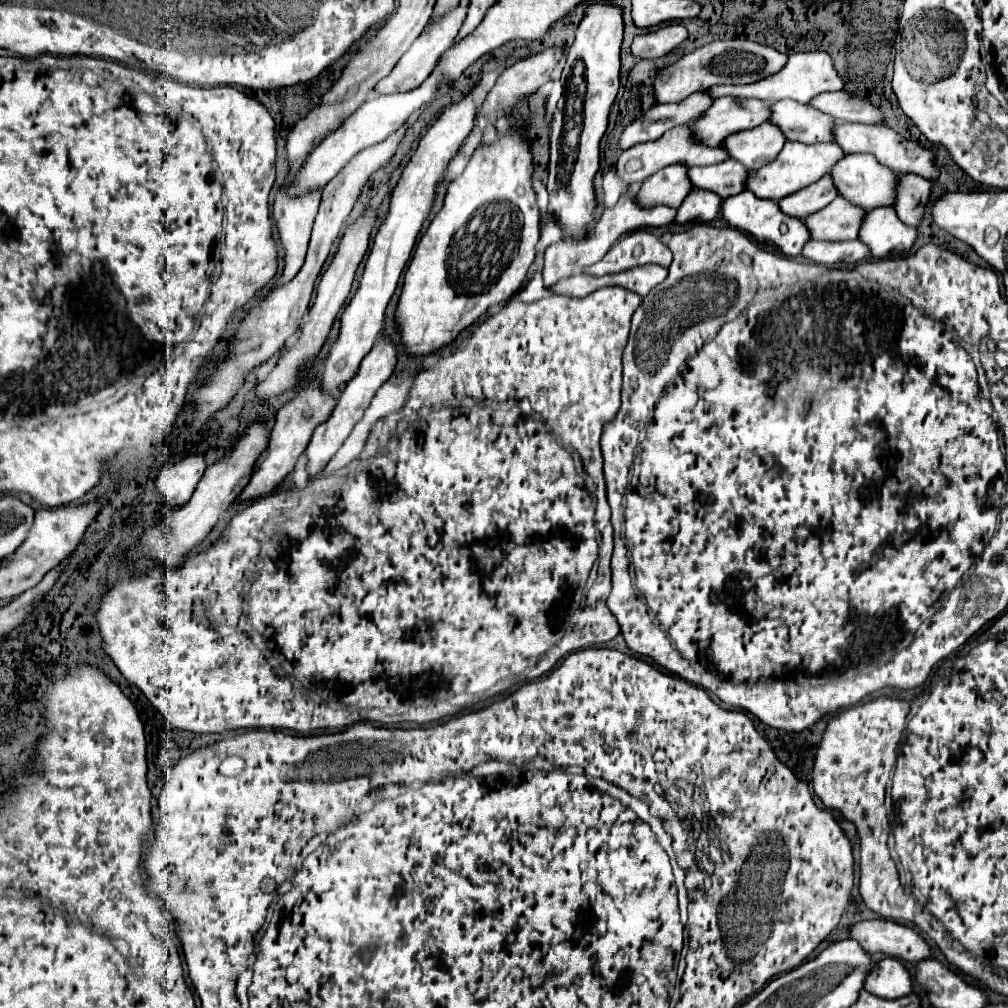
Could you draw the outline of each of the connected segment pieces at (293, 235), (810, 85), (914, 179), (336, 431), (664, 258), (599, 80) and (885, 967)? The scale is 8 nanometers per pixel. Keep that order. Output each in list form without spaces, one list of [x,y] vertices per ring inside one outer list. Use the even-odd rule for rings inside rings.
[[[285,182],[281,186],[281,190],[277,192],[275,196],[275,204],[273,204],[273,220],[277,222],[277,228],[279,228],[279,238],[285,246],[285,270],[283,270],[283,276],[277,280],[275,288],[279,284],[285,284],[287,280],[291,280],[291,276],[295,276],[295,272],[299,272],[299,268],[303,266],[303,260],[305,260],[305,252],[307,252],[307,244],[309,244],[309,236],[311,236],[311,226],[313,226],[313,220],[317,216],[317,210],[319,210],[319,202],[321,202],[321,190],[311,190],[303,196],[291,196],[285,192]]]
[[[797,52],[789,56],[789,62],[785,64],[783,72],[779,72],[779,76],[769,76],[767,80],[761,80],[759,84],[749,84],[749,86],[715,86],[707,92],[711,92],[711,96],[735,96],[735,98],[759,98],[765,102],[779,102],[785,98],[797,100],[801,104],[809,104],[815,96],[823,94],[823,92],[837,92],[843,90],[845,84],[839,78],[833,60],[827,52]]]
[[[913,174],[901,176],[899,188],[897,188],[897,202],[895,202],[897,216],[905,224],[919,226],[925,216],[925,208],[929,206],[931,190],[933,190],[931,180],[925,180]]]
[[[381,336],[381,340],[379,340],[379,342],[371,348],[371,352],[363,358],[357,374],[345,384],[345,390],[341,392],[339,402],[337,402],[337,406],[333,408],[331,416],[329,416],[323,424],[319,424],[319,426],[315,428],[313,438],[311,438],[309,446],[307,446],[307,458],[309,458],[307,472],[309,472],[311,476],[319,474],[319,472],[327,466],[327,462],[333,458],[333,454],[341,448],[341,444],[347,440],[347,436],[351,434],[353,426],[363,418],[363,412],[365,412],[367,406],[371,404],[371,398],[375,396],[375,392],[379,390],[379,386],[391,376],[395,364],[397,364],[397,348],[395,348],[395,344],[393,344],[391,340],[387,340],[387,338]]]
[[[635,230],[631,234],[621,236],[601,262],[583,268],[583,274],[607,276],[645,264],[659,264],[667,268],[671,264],[671,252],[655,234],[649,234],[645,230]]]
[[[589,4],[577,26],[575,42],[569,48],[563,68],[563,96],[551,124],[549,160],[549,212],[567,226],[565,236],[583,236],[597,206],[593,176],[599,170],[599,142],[607,130],[607,116],[619,90],[619,48],[623,40],[623,8],[611,4]],[[577,122],[581,132],[573,146],[565,144],[565,130]]]
[[[883,958],[871,970],[865,990],[885,1000],[897,1000],[911,994],[913,978],[897,958]]]

